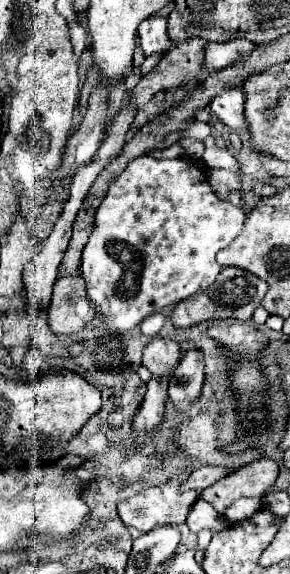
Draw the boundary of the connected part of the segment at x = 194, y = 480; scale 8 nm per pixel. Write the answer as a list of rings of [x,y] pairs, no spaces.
[[[205,466],[199,470],[193,470],[189,474],[189,478],[181,484],[181,492],[187,490],[195,490],[195,492],[203,492],[205,488],[209,488],[211,484],[215,484],[217,480],[221,480],[223,476],[227,476],[225,468],[213,468],[213,466]]]

